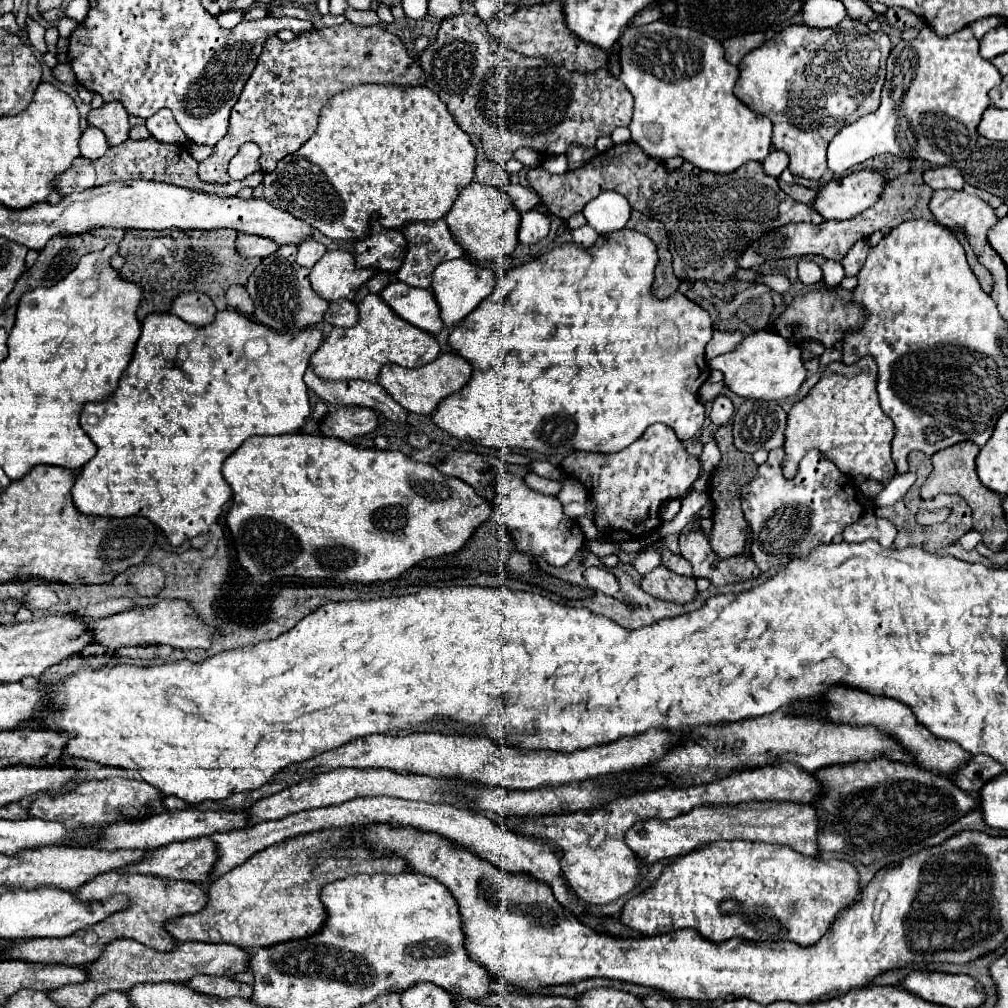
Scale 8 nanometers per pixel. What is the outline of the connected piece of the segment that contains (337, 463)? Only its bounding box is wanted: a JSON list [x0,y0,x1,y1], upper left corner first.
[223,434,491,598]

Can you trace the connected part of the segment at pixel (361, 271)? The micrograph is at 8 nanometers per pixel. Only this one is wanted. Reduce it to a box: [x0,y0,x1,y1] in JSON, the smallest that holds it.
[309,250,375,302]

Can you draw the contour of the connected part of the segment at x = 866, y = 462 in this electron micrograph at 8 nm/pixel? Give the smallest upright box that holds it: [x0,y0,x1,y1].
[783,356,895,484]

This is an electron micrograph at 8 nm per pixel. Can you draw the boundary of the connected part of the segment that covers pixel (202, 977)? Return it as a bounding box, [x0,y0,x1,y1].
[185,974,251,998]

